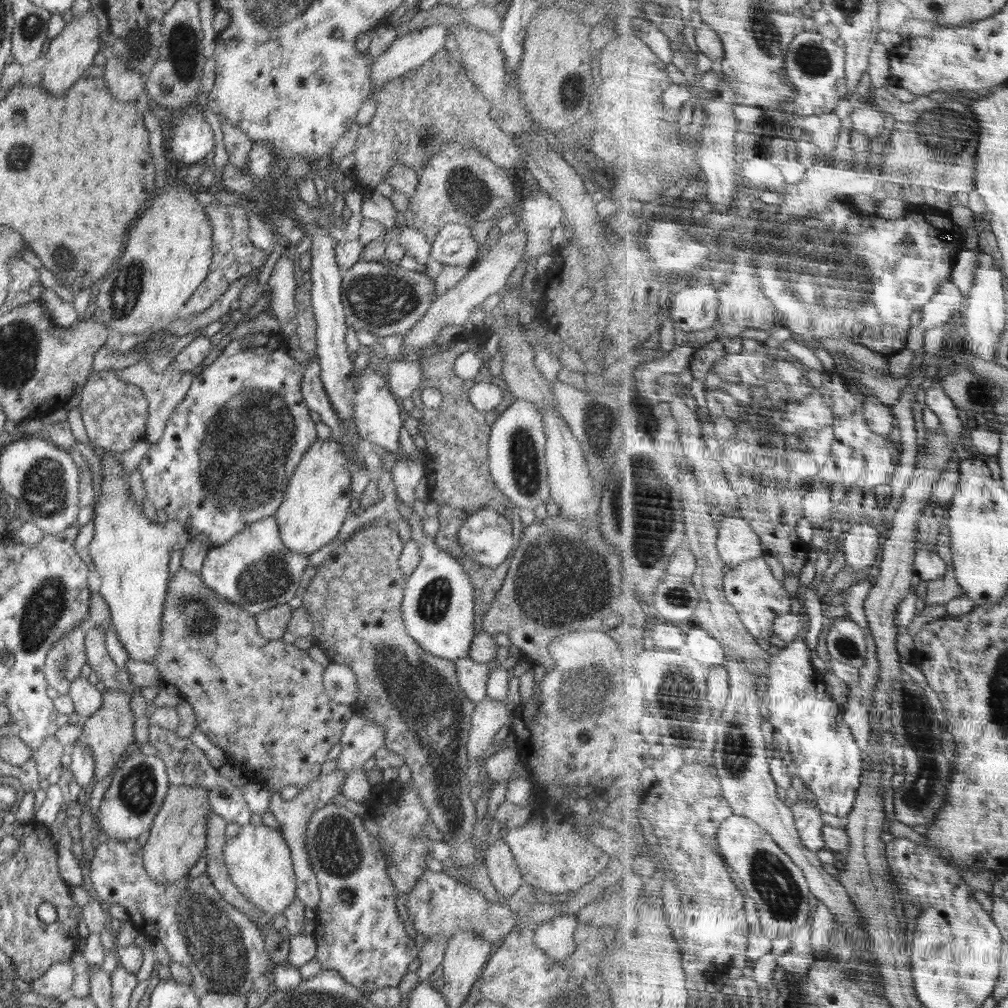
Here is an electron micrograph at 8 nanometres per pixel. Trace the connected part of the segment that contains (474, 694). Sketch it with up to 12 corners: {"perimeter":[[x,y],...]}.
{"perimeter":[[469,656],[453,661],[461,690],[475,703],[487,696],[491,669]]}

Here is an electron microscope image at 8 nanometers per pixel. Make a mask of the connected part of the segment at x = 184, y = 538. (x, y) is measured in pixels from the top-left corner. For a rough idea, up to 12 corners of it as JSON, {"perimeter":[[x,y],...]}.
{"perimeter":[[101,458],[89,553],[129,658],[161,645],[171,552],[191,537],[150,521]]}

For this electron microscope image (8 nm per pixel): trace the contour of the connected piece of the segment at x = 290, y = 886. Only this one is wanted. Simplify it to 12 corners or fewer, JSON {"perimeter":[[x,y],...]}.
{"perimeter":[[248,823],[224,846],[237,889],[264,914],[296,900],[280,832]]}

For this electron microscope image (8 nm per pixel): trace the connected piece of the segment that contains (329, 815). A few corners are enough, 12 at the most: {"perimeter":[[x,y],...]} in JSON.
{"perimeter":[[331,802],[304,848],[315,959],[369,994],[419,954],[364,819]]}

